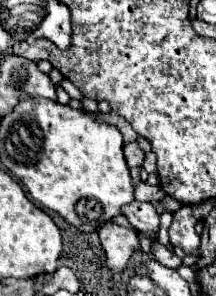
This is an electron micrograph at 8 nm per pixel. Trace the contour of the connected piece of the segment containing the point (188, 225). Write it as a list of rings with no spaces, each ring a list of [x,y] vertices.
[[[182,206],[174,212],[174,220],[170,224],[170,242],[180,246],[184,254],[196,254],[200,246],[200,236],[194,230],[196,218],[192,214],[192,206]]]

